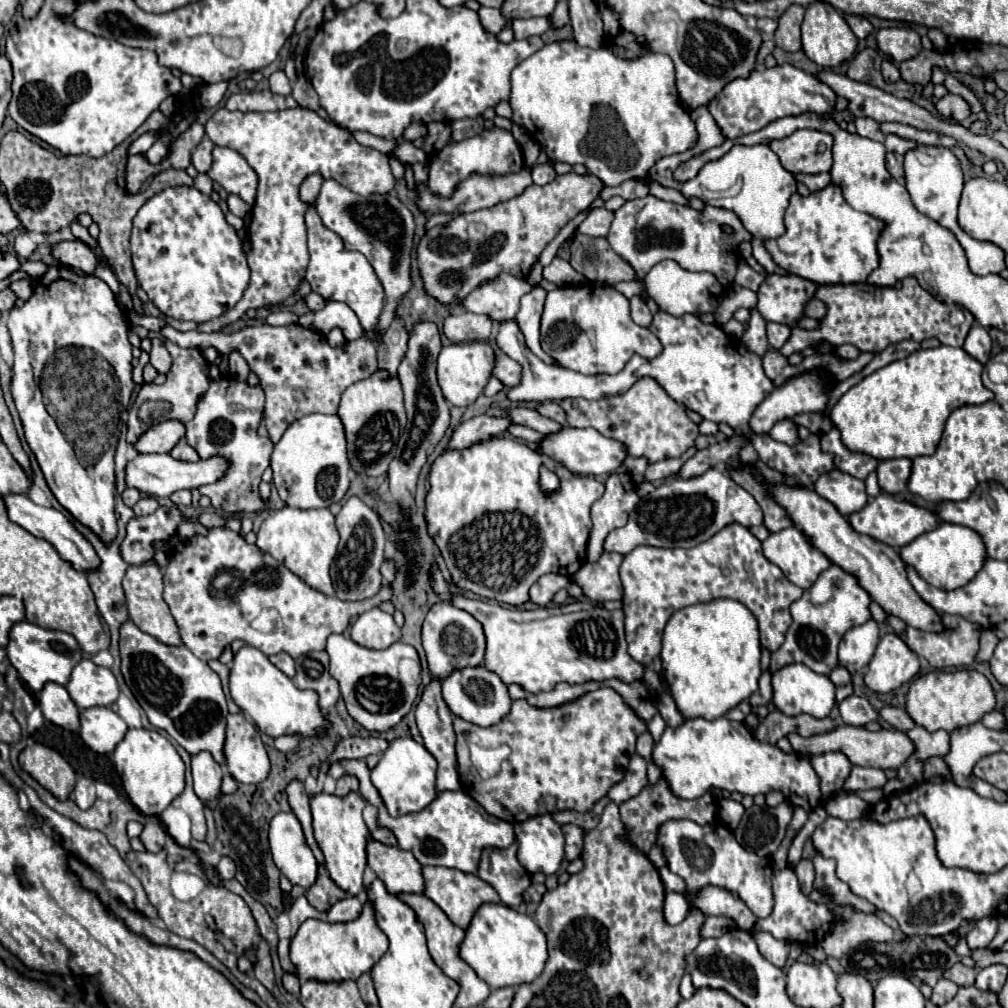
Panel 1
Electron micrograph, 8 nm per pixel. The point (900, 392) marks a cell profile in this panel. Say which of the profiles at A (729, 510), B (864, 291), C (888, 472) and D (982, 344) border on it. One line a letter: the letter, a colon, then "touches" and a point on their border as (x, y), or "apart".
A: apart
B: touches (951, 345)
C: touches (896, 458)
D: touches (973, 357)

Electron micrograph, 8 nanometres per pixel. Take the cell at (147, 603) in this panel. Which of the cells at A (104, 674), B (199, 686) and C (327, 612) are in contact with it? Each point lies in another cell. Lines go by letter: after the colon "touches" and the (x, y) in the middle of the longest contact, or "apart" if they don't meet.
A: apart
B: touches (153, 636)
C: touches (169, 609)

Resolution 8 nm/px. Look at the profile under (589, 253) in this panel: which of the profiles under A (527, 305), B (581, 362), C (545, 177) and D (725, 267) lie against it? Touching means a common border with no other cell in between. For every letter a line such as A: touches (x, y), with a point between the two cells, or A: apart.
A: apart
B: touches (600, 284)
C: apart
D: touches (621, 257)

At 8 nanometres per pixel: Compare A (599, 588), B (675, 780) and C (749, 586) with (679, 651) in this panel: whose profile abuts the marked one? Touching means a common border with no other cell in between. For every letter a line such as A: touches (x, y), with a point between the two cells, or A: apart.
A: apart
B: touches (705, 718)
C: touches (709, 602)

